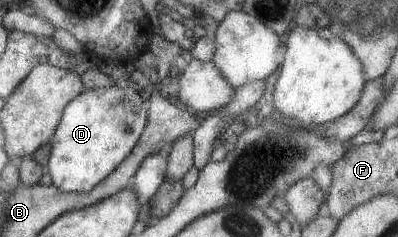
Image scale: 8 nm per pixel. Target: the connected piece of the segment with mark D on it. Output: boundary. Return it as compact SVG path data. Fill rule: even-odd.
M120 82L114 86L82 91L73 97L61 111L50 143L46 170L51 184L63 192L82 193L100 183L132 151L147 122L147 110L142 107L145 94L139 94Z

